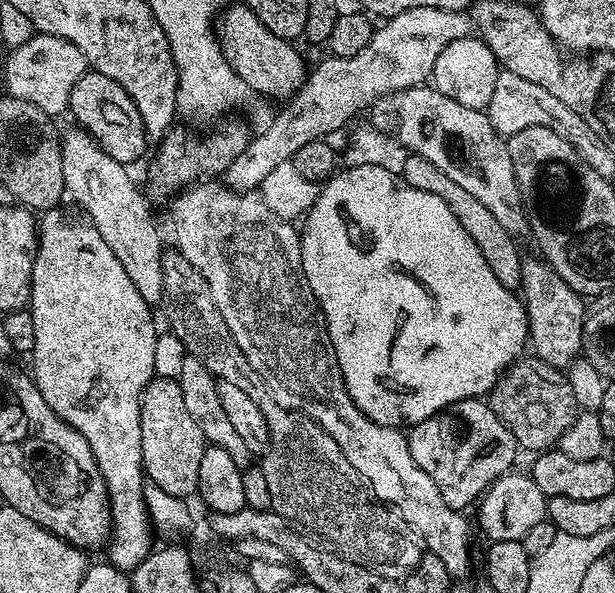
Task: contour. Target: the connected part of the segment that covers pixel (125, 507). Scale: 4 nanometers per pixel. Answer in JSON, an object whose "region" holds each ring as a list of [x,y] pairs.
{"region":[[[64,208],[47,210],[38,221],[30,302],[30,312],[34,319],[30,376],[36,382],[38,391],[42,391],[42,399],[46,399],[53,411],[67,425],[74,427],[82,439],[86,439],[96,466],[104,477],[112,504],[110,540],[106,545],[107,560],[118,570],[131,571],[148,558],[153,548],[153,530],[150,528],[148,509],[143,505],[146,478],[142,463],[140,396],[156,371],[154,343],[158,326],[152,322],[153,306],[144,301],[142,295],[138,295],[138,287],[130,283],[130,275],[126,275],[122,263],[114,259],[114,251],[106,247],[106,239],[98,235],[83,212]]]}

